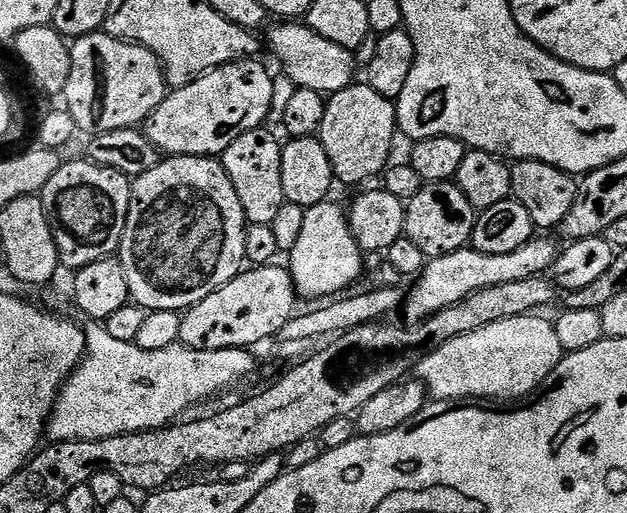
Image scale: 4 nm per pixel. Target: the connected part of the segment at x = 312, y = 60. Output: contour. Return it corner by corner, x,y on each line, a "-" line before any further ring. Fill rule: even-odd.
280,20
277,23
268,34
268,42
266,38
266,46
272,49
273,56
284,65
293,87
310,88
319,94
331,96
357,81
357,55
353,51
342,48
342,44
330,44
326,36
318,36
318,32
314,32
303,21

